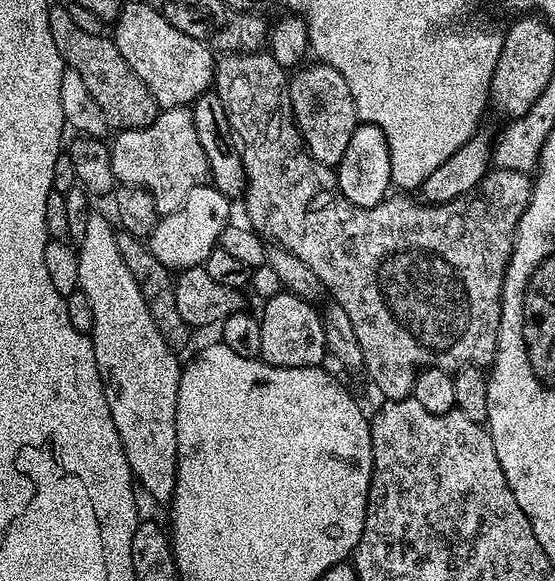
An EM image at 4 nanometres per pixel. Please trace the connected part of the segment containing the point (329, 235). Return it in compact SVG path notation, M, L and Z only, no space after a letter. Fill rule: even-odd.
M264 50L259 51L243 51L240 53L225 53L225 55L216 60L215 70L213 72L213 82L215 84L215 90L219 101L223 101L223 109L227 113L227 121L231 125L233 134L241 148L241 156L243 157L243 165L245 166L245 194L243 196L243 204L245 203L245 215L247 218L248 226L252 227L258 235L262 237L269 237L269 234L273 234L278 244L285 247L292 254L295 255L300 261L303 261L304 265L312 270L319 277L319 281L322 282L324 290L331 295L332 302L338 303L347 311L347 316L351 319L352 328L355 329L355 334L358 337L359 347L363 353L363 371L369 374L369 379L378 387L379 390L385 394L386 400L390 399L407 399L413 394L413 386L417 380L417 372L421 371L424 367L438 367L444 371L450 373L456 373L463 367L479 367L482 369L488 368L492 364L493 359L497 355L497 334L499 333L499 325L501 324L501 290L503 289L503 281L505 280L505 267L509 263L509 258L513 252L513 239L517 236L517 226L519 221L523 217L523 213L529 208L529 199L533 196L533 179L530 178L526 172L523 171L503 171L500 169L490 170L489 174L485 178L480 179L473 188L465 195L459 196L457 199L452 199L446 203L427 203L420 198L414 197L409 193L393 193L383 200L379 205L374 207L360 207L355 205L351 201L347 201L347 197L343 197L343 193L339 189L337 184L337 172L332 167L323 165L319 161L315 161L315 157L309 155L309 151L305 148L305 142L301 139L301 134L297 128L297 122L293 120L293 110L291 109L291 97L289 96L289 81L290 76L287 74L286 68L279 65L279 61L275 61L275 57L272 53L266 53Z

